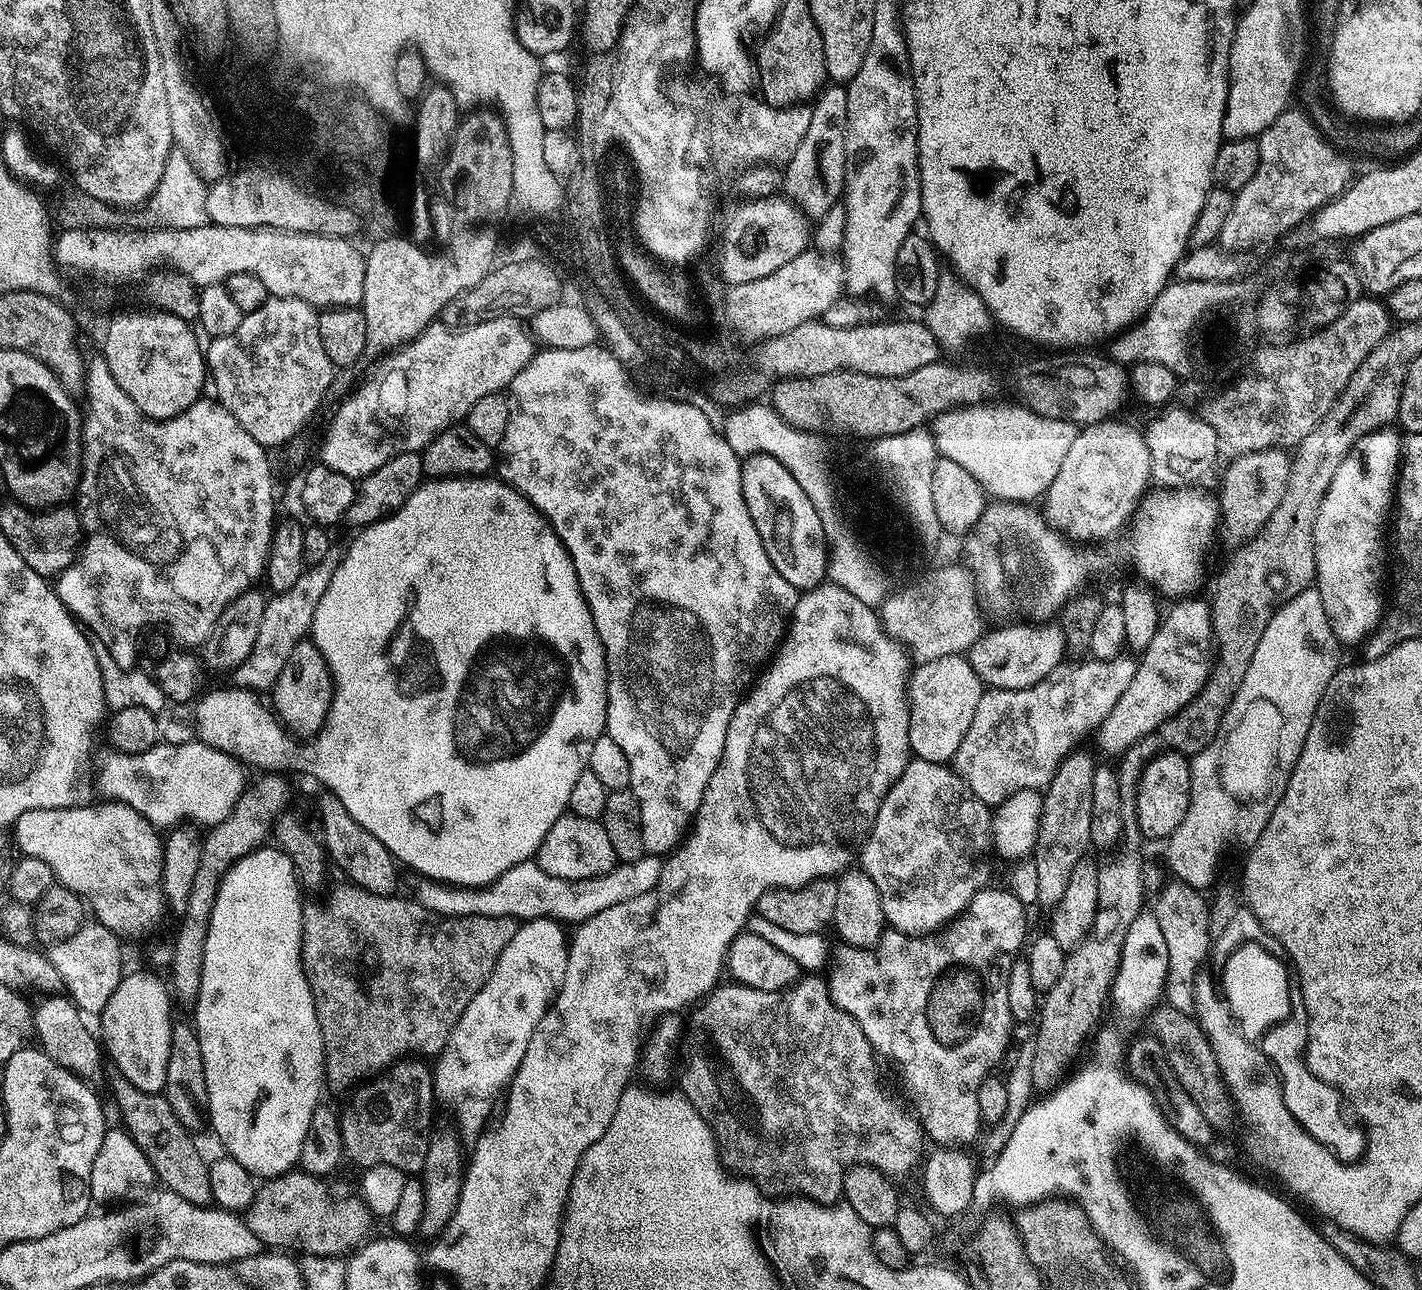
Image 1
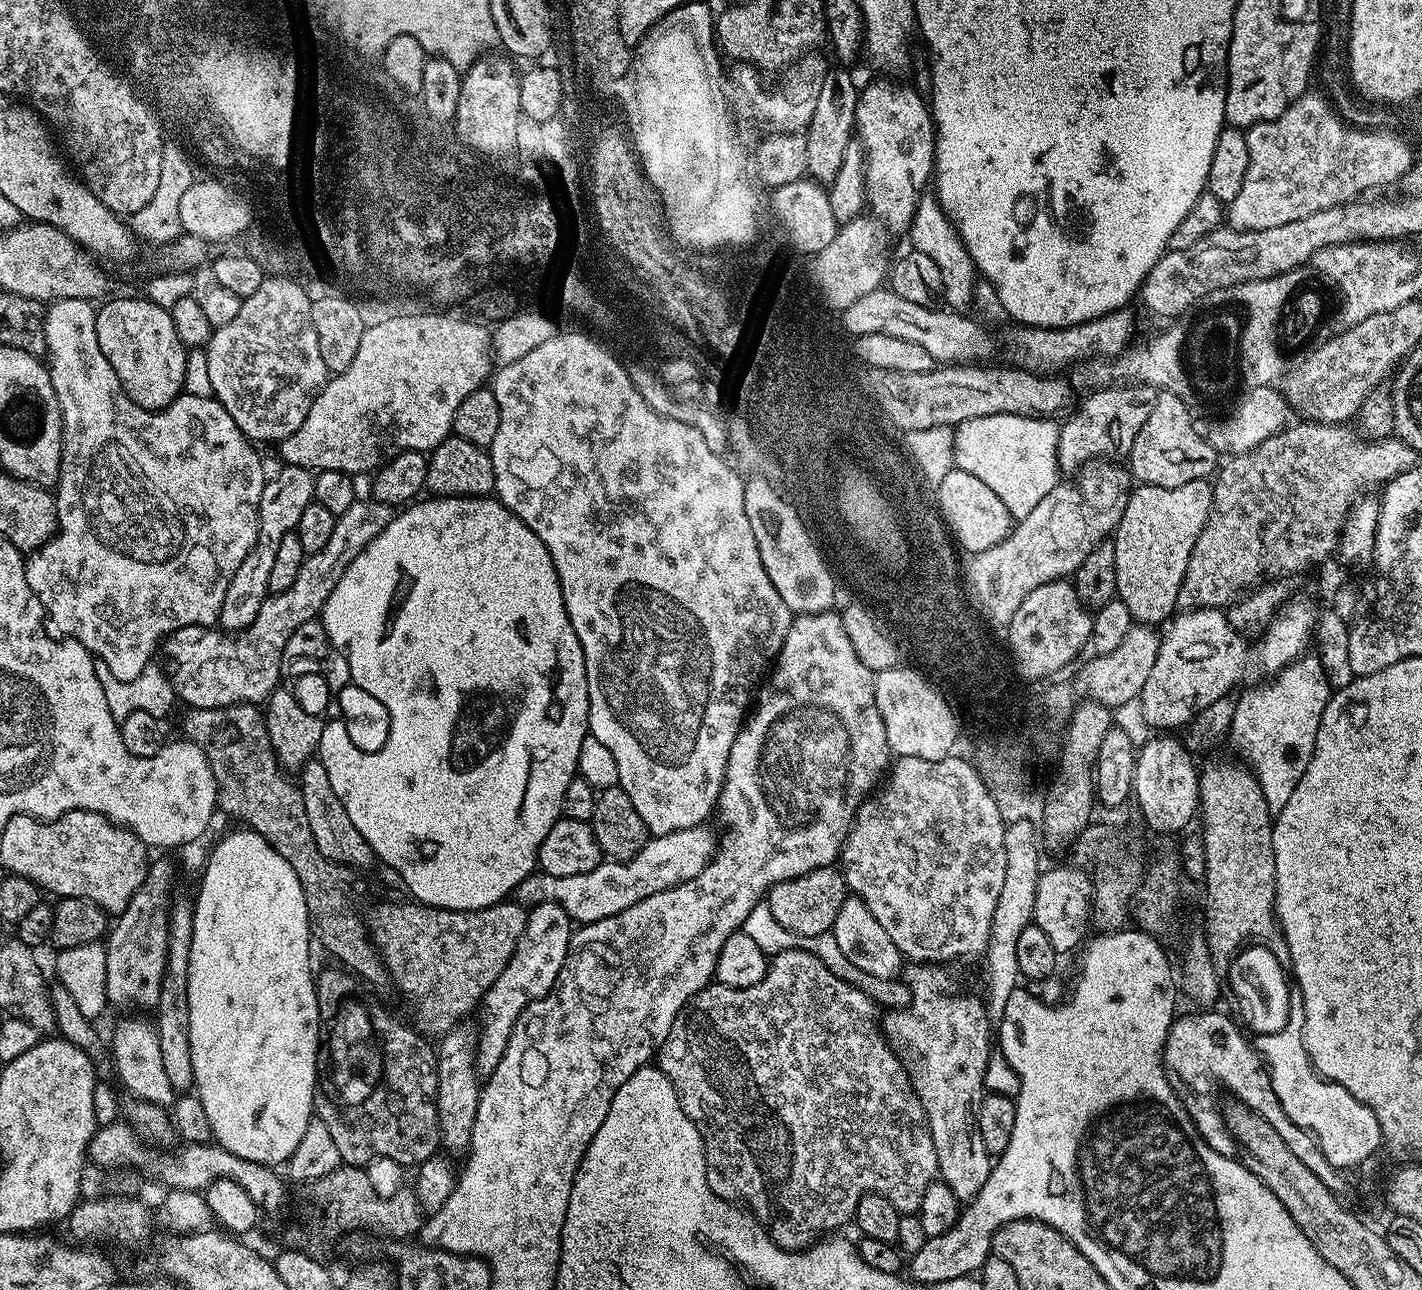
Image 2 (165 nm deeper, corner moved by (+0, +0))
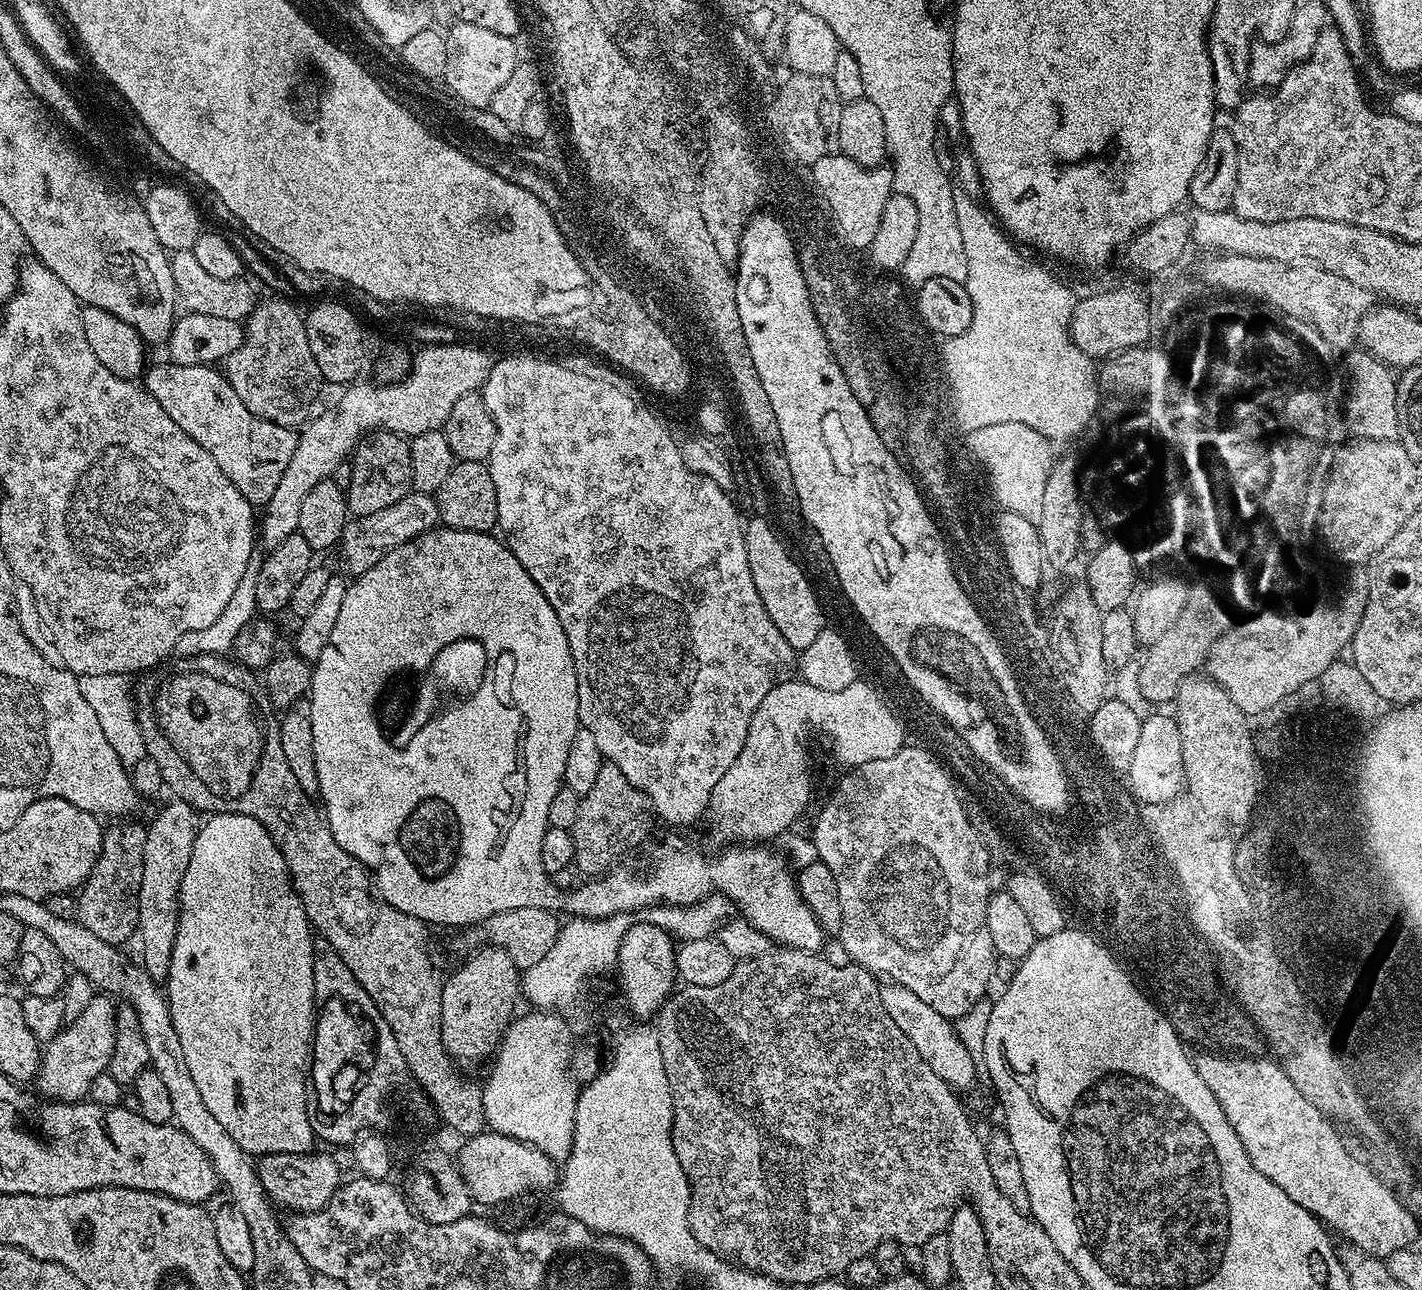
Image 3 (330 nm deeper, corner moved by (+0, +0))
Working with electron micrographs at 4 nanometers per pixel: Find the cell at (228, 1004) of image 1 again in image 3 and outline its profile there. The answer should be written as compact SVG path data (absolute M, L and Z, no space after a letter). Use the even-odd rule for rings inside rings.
M212 814L201 823L200 833L194 842L194 854L190 854L190 866L186 878L182 878L180 891L180 917L178 938L174 938L174 954L170 958L170 970L166 981L166 995L174 1030L178 1030L178 1042L182 1042L182 1054L190 1075L206 1102L206 1110L218 1118L226 1134L238 1142L238 1146L249 1157L259 1158L275 1152L298 1154L313 1151L314 1137L308 1117L308 1094L306 1091L306 1069L310 1064L310 1041L314 1035L314 970L312 969L312 938L314 932L308 923L302 902L296 897L292 881L284 868L282 854L274 846L270 834L254 818L238 814Z

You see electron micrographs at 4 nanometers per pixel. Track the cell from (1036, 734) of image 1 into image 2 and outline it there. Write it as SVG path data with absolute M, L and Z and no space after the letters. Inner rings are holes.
M1136 624L1126 634L1126 642L1118 646L1105 656L1093 655L1092 661L1084 668L1080 680L1084 683L1084 688L1088 691L1087 695L1098 704L1104 704L1106 707L1119 710L1123 704L1128 704L1137 699L1146 686L1146 678L1150 678L1150 670L1154 670L1154 658L1158 658L1160 649L1161 633L1155 627L1147 624Z

